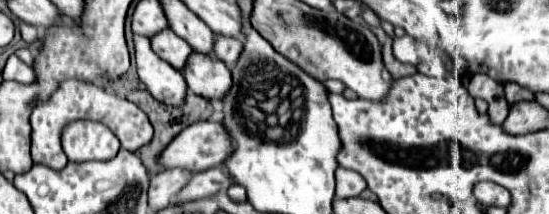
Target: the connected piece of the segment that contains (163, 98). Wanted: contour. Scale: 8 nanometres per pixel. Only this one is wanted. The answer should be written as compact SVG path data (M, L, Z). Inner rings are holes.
M135 36L135 58L141 82L159 102L169 106L185 104L187 96L185 76L153 52L149 38Z

